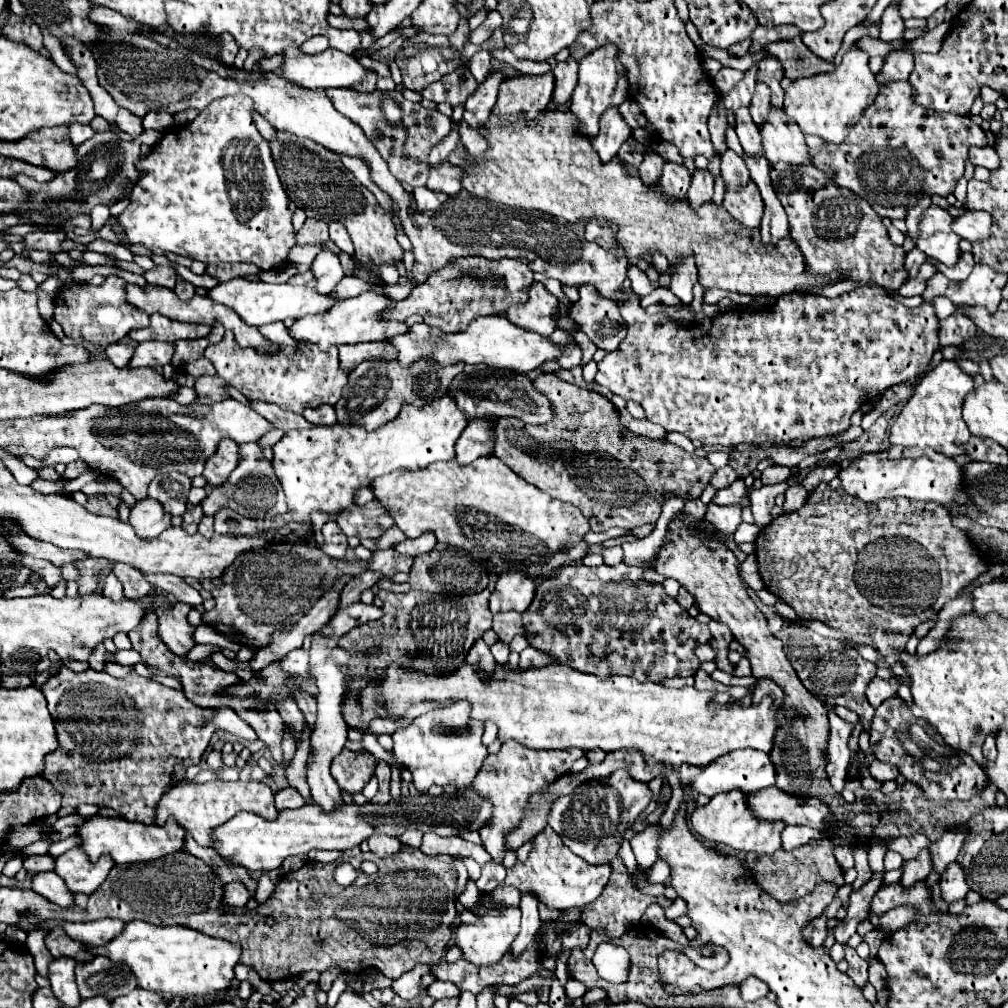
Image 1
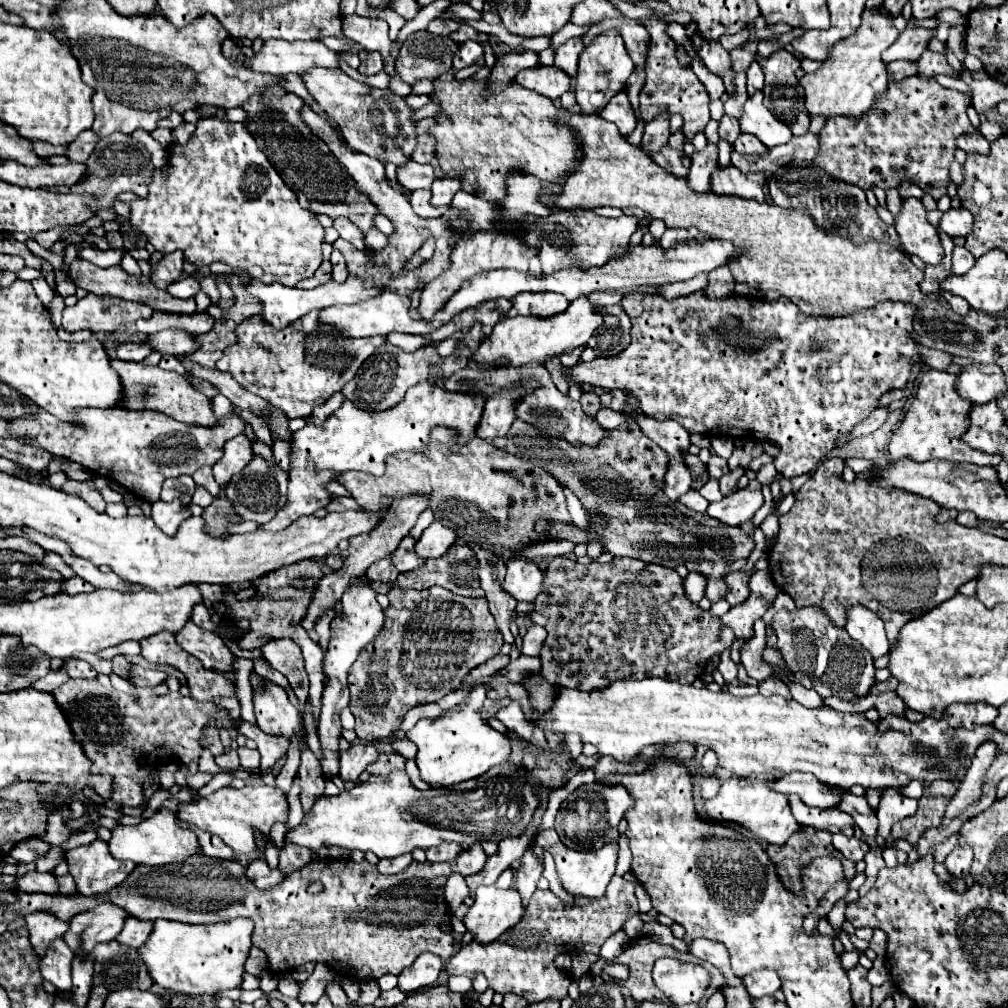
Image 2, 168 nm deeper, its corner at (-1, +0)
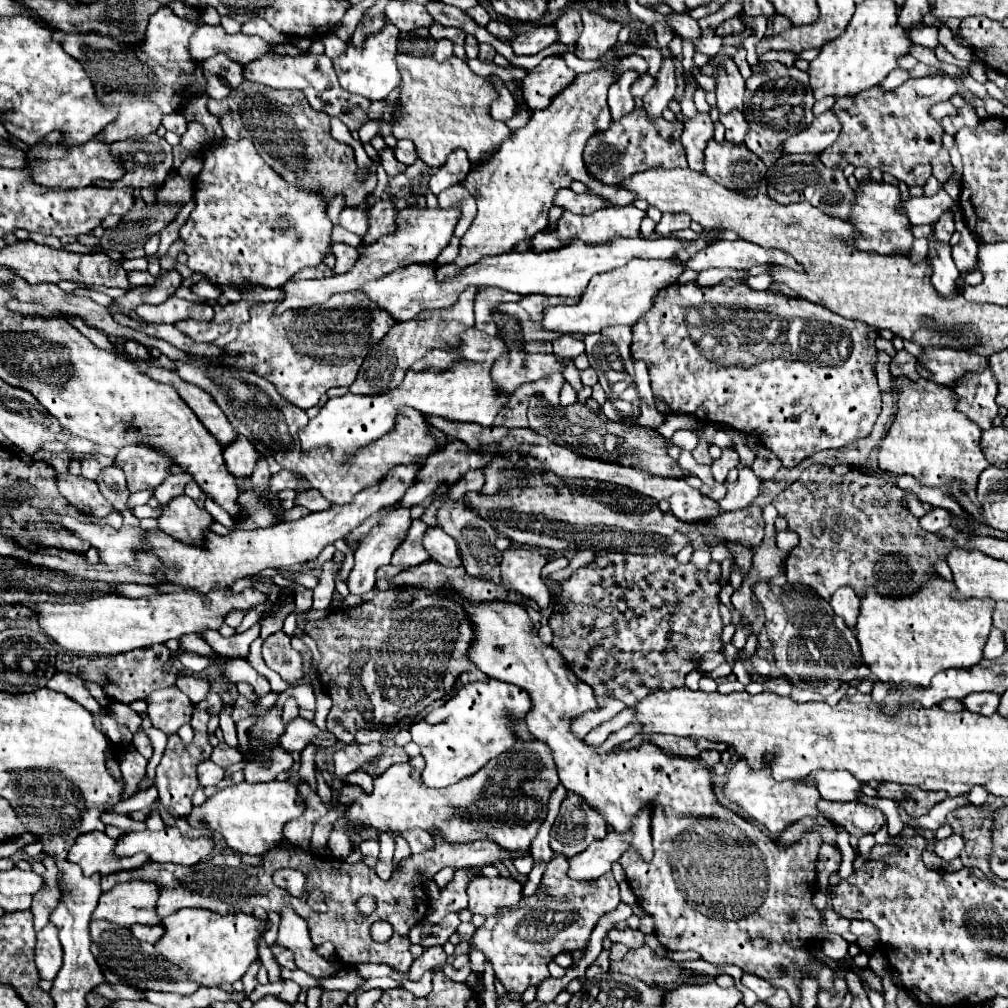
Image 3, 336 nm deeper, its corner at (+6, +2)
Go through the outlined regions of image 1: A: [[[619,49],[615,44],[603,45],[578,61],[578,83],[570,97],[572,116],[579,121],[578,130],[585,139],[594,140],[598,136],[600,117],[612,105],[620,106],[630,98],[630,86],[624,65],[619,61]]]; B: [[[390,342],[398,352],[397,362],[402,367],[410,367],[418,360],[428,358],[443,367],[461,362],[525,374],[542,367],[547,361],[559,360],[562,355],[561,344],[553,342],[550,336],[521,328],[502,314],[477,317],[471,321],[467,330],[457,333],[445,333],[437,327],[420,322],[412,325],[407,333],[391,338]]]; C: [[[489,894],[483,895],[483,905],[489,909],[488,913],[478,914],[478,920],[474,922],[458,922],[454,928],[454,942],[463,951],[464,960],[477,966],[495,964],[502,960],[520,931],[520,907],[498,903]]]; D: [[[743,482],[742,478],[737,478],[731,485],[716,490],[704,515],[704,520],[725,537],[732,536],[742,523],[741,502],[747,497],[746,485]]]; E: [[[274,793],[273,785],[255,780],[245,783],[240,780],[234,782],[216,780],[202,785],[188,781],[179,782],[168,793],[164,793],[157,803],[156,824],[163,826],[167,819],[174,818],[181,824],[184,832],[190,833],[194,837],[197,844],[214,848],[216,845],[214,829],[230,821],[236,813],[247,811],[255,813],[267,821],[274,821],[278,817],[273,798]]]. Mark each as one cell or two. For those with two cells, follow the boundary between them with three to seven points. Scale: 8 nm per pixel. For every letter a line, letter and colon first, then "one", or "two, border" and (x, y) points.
A: one
B: one
C: one
D: two, border (712, 502), (716, 504), (738, 503), (740, 505)
E: one

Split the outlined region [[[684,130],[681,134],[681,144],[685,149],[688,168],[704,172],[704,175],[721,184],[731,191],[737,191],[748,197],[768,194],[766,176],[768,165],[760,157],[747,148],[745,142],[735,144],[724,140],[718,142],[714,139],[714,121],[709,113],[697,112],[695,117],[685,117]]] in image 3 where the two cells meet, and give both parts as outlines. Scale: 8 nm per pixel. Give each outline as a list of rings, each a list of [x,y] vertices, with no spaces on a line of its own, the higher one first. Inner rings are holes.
[[[697,112],[695,117],[685,117],[681,144],[685,149],[688,168],[704,172],[704,150],[709,139],[714,138],[714,121],[709,113]]]
[[[714,138],[709,139],[704,150],[704,175],[721,184],[731,191],[737,191],[748,197],[768,194],[766,176],[768,165],[761,161],[760,157],[747,148],[745,142],[735,144],[724,140],[718,142]]]

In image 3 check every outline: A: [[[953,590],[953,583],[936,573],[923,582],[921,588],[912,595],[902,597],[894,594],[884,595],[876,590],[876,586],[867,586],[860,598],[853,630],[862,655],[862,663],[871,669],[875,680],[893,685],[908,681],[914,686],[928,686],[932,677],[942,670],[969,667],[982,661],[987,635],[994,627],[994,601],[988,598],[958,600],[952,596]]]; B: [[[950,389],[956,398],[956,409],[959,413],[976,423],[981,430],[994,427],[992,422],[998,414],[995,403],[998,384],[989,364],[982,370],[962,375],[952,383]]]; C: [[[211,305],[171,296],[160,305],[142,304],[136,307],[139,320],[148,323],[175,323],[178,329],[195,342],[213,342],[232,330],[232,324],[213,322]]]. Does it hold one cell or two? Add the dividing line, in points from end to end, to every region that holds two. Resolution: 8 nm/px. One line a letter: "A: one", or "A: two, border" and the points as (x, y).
A: one
B: one
C: two, border (211, 321), (184, 318), (175, 323)

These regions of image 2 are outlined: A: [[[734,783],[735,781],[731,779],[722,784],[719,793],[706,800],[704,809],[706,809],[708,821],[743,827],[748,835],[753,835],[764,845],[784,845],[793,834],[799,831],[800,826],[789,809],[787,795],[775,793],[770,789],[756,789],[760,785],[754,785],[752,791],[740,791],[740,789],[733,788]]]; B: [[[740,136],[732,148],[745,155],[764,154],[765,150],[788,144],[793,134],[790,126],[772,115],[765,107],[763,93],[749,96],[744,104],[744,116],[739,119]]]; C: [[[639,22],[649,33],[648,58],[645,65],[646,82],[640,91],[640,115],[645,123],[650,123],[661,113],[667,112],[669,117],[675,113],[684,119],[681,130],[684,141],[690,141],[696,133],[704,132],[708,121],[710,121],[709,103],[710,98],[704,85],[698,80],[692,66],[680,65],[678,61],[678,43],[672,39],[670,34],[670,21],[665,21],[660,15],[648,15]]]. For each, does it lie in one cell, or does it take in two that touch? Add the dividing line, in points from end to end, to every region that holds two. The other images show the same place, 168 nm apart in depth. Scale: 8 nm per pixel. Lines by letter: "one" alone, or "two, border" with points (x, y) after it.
A: one
B: two, border (741, 132), (753, 135), (765, 149)
C: one

